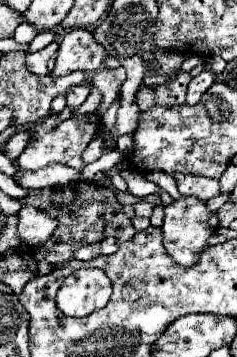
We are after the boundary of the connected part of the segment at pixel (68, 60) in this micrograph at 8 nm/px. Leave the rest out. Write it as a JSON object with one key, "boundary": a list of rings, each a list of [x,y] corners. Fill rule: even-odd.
{"boundary":[[[87,29],[69,31],[55,55],[53,75],[67,75],[75,69],[97,71],[105,61],[105,49],[95,41],[93,33]]]}

